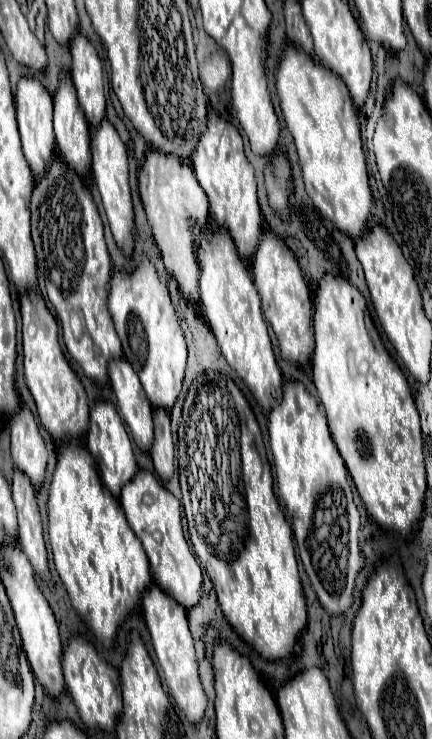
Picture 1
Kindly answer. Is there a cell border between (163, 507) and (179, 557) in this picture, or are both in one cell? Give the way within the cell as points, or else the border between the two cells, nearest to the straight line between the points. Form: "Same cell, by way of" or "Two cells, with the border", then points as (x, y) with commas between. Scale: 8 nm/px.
Same cell, by way of (179, 554)

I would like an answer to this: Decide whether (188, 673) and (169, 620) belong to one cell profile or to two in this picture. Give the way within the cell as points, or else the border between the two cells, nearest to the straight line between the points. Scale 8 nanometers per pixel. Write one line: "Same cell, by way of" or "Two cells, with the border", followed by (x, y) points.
Same cell, by way of (177, 652)

